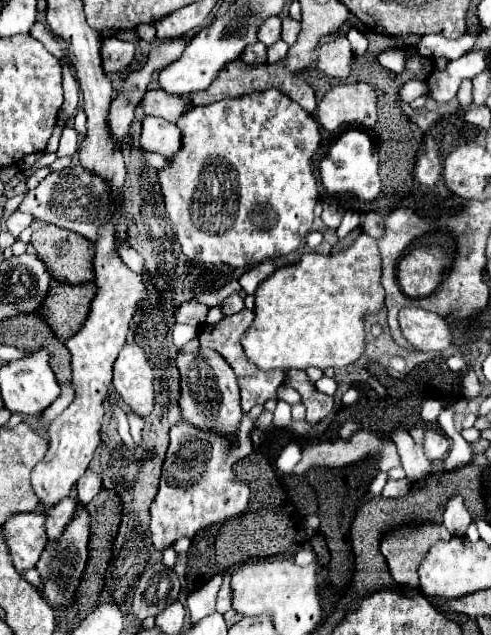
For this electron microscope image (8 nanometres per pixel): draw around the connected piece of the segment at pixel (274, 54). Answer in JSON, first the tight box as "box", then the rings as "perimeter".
{"box":[267,40,287,64],"perimeter":[[[279,40],[279,42],[275,42],[273,46],[269,46],[269,50],[267,50],[267,60],[273,64],[273,62],[279,62],[279,60],[283,60],[285,56],[287,56],[287,42],[283,42],[283,40]]]}

